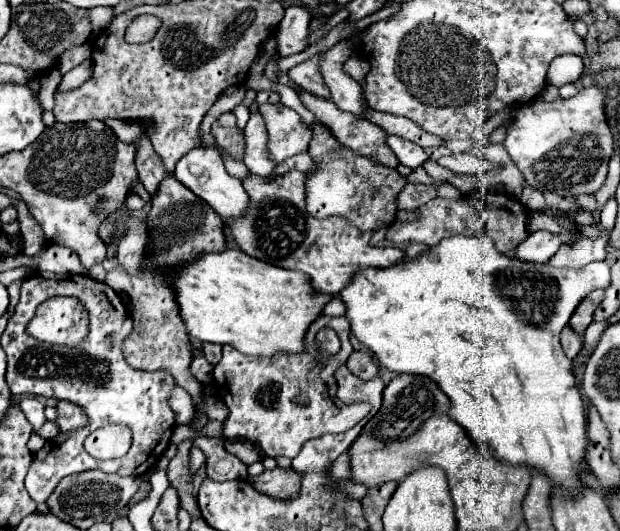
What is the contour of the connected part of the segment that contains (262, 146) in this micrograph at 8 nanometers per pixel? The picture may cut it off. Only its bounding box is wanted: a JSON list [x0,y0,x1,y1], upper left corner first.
[244,111,276,177]

